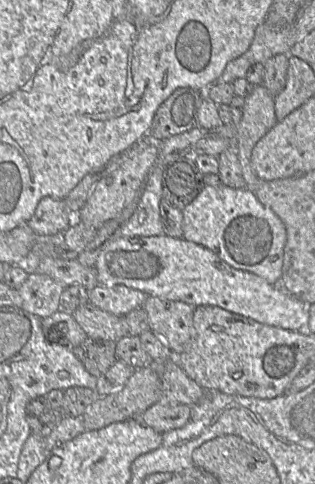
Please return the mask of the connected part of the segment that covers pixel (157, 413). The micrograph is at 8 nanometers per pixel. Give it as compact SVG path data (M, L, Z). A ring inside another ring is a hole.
M155 403L136 418L163 433L182 427L188 422L190 415L191 407L188 405Z

